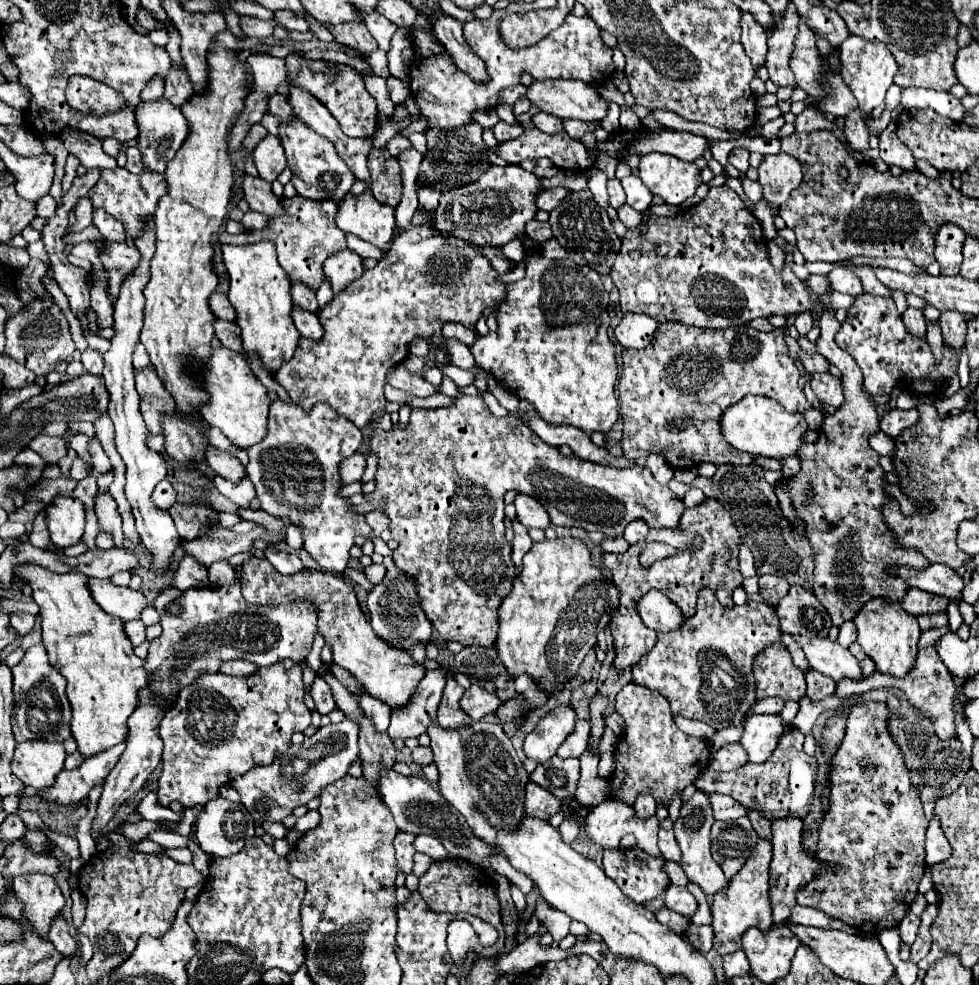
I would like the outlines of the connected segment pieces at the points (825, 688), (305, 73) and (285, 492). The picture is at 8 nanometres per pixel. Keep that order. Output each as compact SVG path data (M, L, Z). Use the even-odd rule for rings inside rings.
M812 667L806 671L806 685L808 685L806 697L814 699L814 701L820 701L820 699L824 699L836 691L836 681L824 677L822 673L814 671Z
M292 53L286 57L286 67L288 67L288 79L292 83L296 83L298 87L308 89L308 93L312 93L318 101L322 101L326 105L326 109L338 119L342 131L348 137L372 137L377 126L377 103L376 99L368 93L368 89L364 87L364 79L358 71L354 71L348 65L338 65L338 63L328 63L334 69L324 69L324 71L316 71L316 69L300 69L298 61L304 59L298 53Z
M274 401L268 417L268 435L262 443L252 445L248 449L248 477L254 483L256 497L260 499L260 507L274 517L288 517L292 525L296 525L304 537L304 549L312 555L312 559L326 571L342 573L348 563L348 551L354 545L354 537L362 535L364 539L372 537L372 529L366 523L366 517L352 509L350 499L340 497L338 489L342 487L340 479L340 463L354 455L362 443L362 431L348 423L342 415L338 415L332 407L318 403L310 411L304 411L296 403Z

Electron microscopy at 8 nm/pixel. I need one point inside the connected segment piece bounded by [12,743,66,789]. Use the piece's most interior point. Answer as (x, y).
(50, 756)

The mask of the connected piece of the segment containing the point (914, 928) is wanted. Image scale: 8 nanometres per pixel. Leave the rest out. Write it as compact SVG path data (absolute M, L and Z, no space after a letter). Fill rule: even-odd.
M908 912L908 915L902 919L898 931L900 931L900 937L902 937L902 943L906 945L912 945L914 939L918 934L918 925L920 925L920 919L912 912Z

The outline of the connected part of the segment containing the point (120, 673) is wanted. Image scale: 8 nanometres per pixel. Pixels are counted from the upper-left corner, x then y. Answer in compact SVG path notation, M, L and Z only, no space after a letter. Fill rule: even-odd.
M20 565L14 569L14 577L26 581L32 587L32 599L40 607L42 617L42 639L52 661L68 681L66 695L72 705L72 737L78 743L80 753L90 757L104 751L116 743L122 743L128 735L126 719L132 715L138 703L138 691L148 683L148 673L144 671L144 659L138 659L132 651L132 643L124 633L124 621L100 611L96 607L90 591L88 577L84 573L54 573L38 565Z

